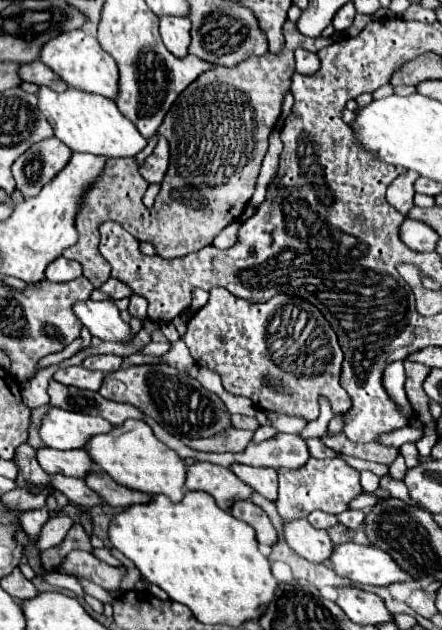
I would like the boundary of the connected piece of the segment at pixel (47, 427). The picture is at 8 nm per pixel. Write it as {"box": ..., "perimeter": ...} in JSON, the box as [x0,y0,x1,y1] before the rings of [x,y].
{"box":[40,407,112,451],"perimeter":[[[50,407],[50,411],[42,421],[40,437],[48,447],[68,451],[68,449],[84,449],[90,437],[108,433],[110,429],[112,423],[108,423],[102,417]]]}

